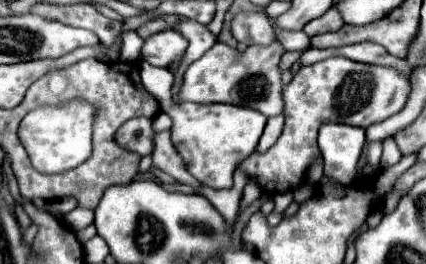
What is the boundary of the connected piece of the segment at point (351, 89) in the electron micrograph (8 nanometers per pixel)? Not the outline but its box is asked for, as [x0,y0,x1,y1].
[240,58,410,194]

